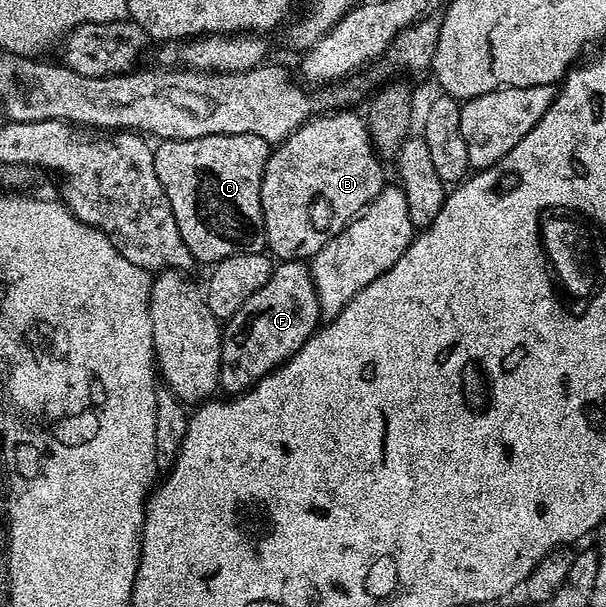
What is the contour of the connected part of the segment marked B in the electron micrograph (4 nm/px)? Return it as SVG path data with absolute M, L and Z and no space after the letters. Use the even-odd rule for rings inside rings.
M336 110L331 114L320 114L308 121L294 134L290 134L287 140L275 145L271 149L268 161L266 162L266 170L262 178L262 214L264 215L264 225L266 226L266 238L268 239L267 251L271 253L277 261L283 262L286 260L298 260L301 262L307 261L309 258L318 254L318 250L322 250L322 246L326 246L326 242L330 242L330 238L334 238L347 224L356 219L361 212L367 208L368 203L378 195L386 186L384 180L384 168L376 151L372 149L372 139L368 133L368 125L365 117L360 116L356 112L348 112L352 110Z

